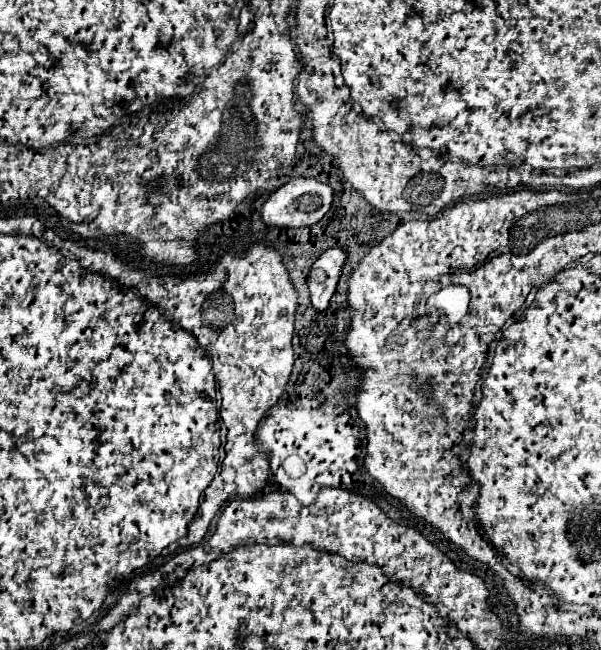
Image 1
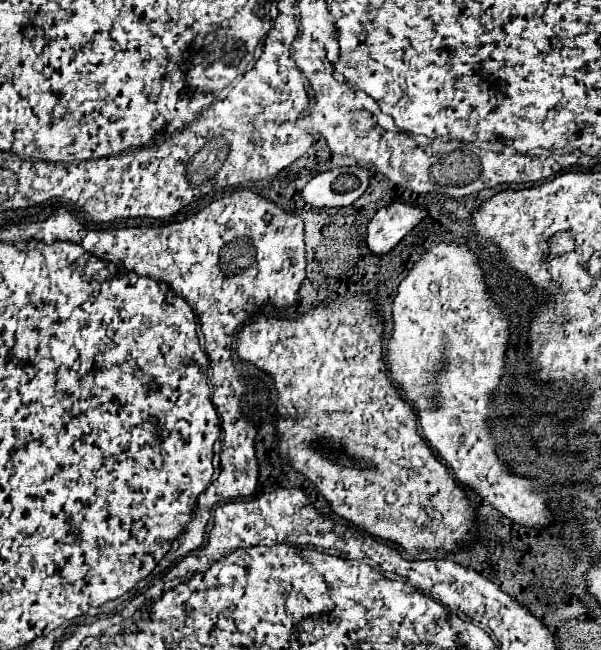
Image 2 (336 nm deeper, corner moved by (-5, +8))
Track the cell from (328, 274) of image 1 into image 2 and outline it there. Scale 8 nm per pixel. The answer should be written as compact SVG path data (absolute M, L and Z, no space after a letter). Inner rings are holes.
M396 201L384 209L380 209L370 225L368 225L368 235L366 243L374 255L388 253L406 233L410 233L424 217L428 215L426 207L410 205Z

